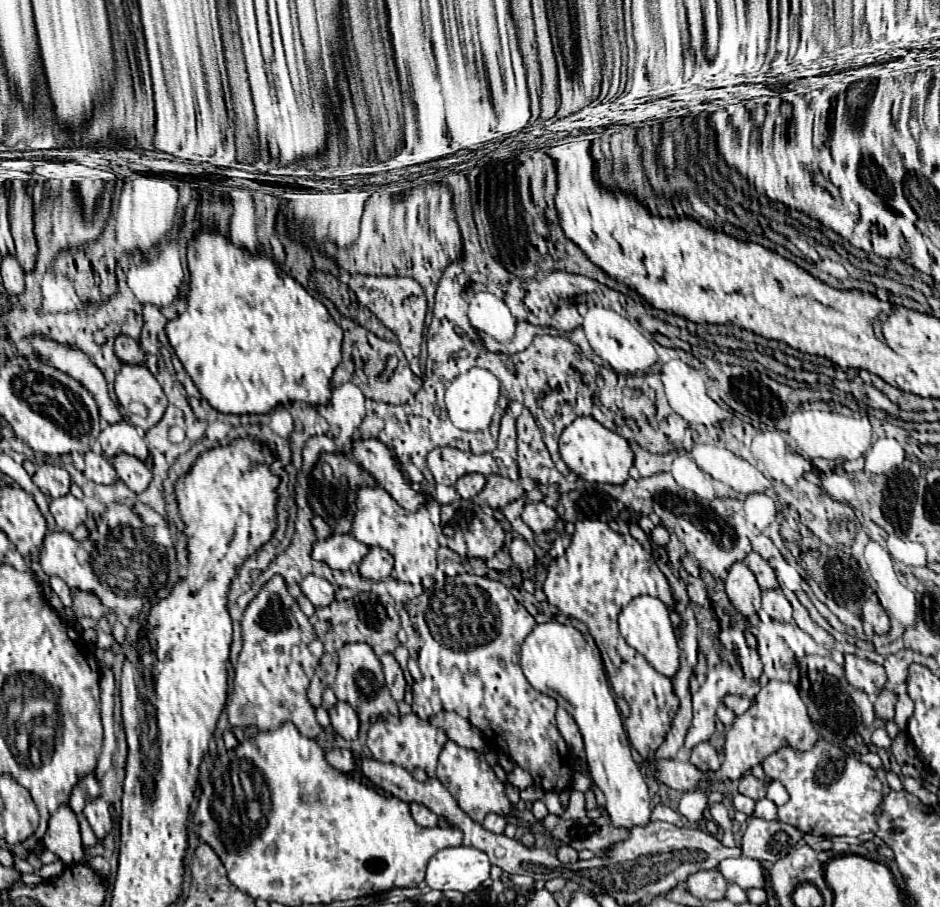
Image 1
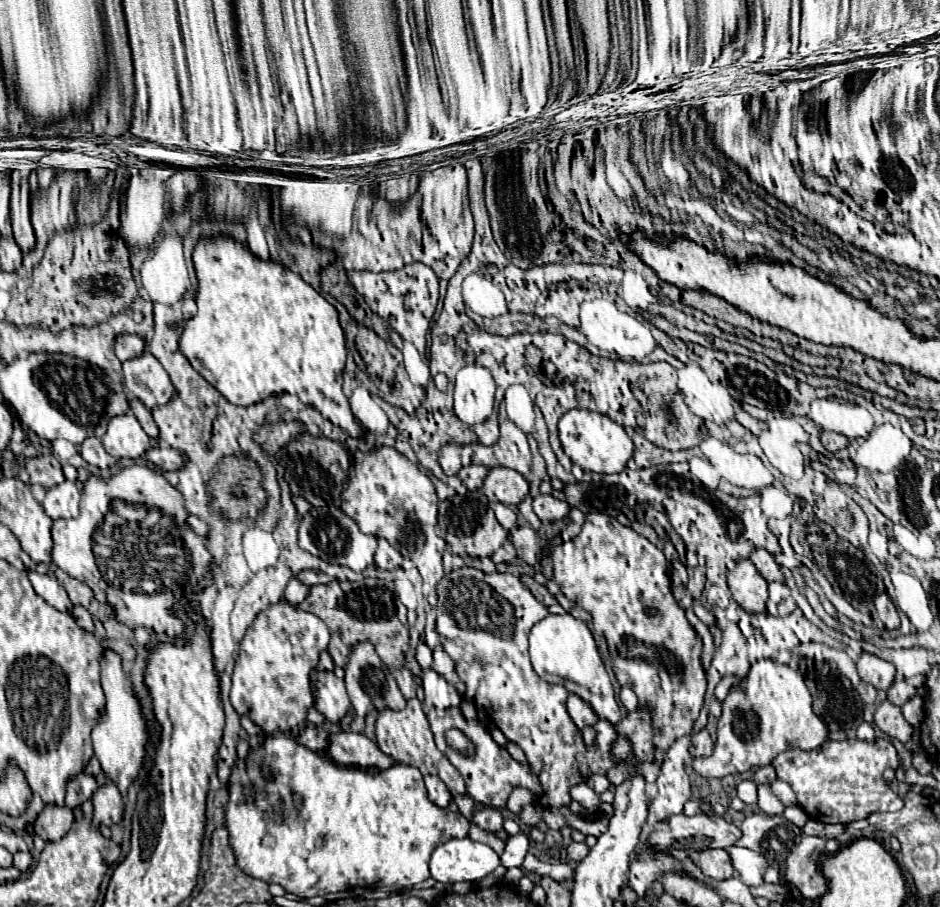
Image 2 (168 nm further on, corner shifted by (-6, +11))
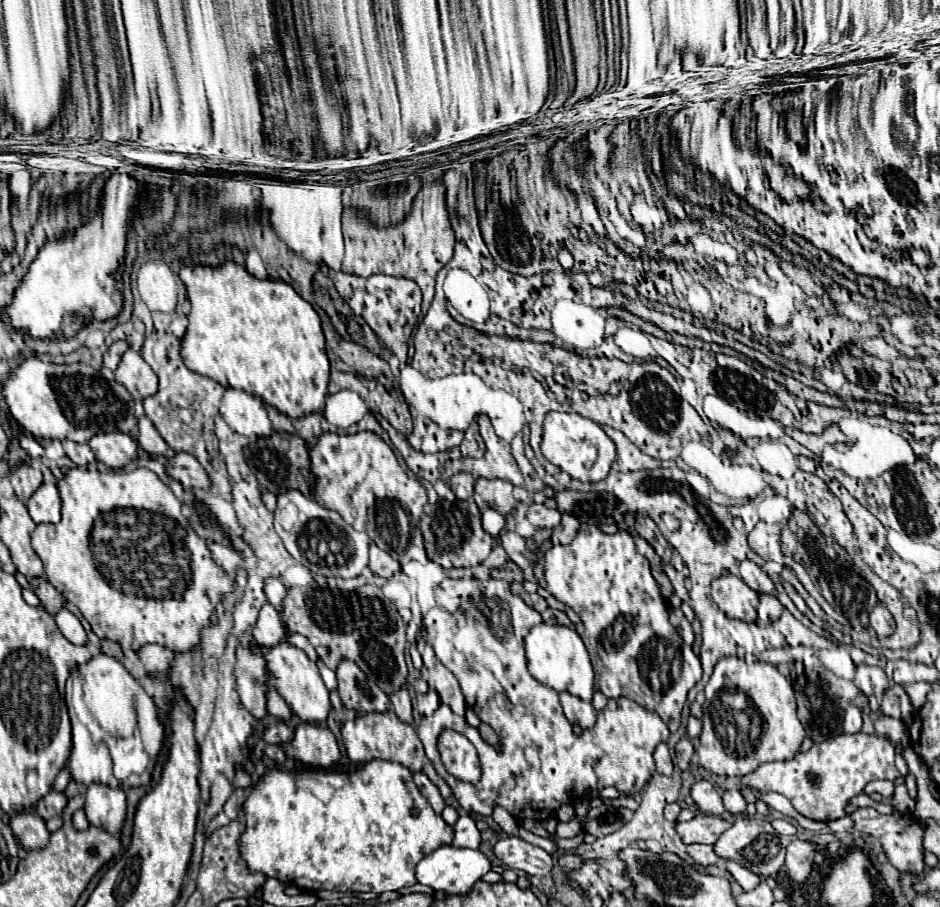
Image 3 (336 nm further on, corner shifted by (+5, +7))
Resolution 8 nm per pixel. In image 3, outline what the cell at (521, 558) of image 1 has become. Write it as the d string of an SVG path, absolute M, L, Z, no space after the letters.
M503 529L499 537L501 537L501 545L507 551L509 559L515 561L521 569L525 569L529 565L529 559L525 557L525 551L527 551L525 539L521 535L517 535L515 531L507 531L507 529Z

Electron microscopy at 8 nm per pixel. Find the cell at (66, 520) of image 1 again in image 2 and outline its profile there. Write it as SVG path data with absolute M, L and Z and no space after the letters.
M64 481L46 491L42 507L50 519L70 519L78 515L78 503L80 503L78 487L72 481Z

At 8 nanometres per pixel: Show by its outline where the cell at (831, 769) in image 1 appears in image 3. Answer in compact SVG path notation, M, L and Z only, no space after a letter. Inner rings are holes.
M837 735L829 741L813 745L805 753L797 753L789 761L771 761L757 767L753 773L743 777L743 785L761 793L781 793L793 807L815 821L835 821L847 815L847 803L861 795L865 785L875 779L895 781L899 771L895 767L895 747L887 737L877 735ZM811 777L817 777L813 781Z

